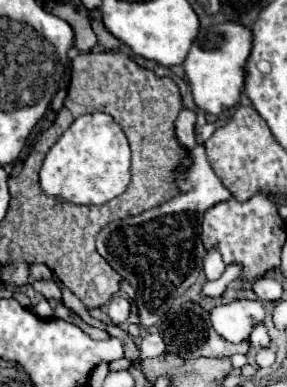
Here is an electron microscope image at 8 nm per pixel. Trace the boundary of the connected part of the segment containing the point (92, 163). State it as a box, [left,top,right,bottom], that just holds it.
[40,112,130,204]

